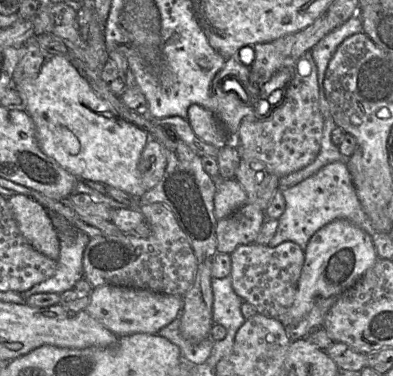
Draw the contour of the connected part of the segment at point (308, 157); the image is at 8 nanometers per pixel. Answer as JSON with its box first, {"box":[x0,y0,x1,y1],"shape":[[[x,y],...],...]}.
{"box":[232,52,324,178],"shape":[[[306,52],[292,69],[285,101],[263,120],[244,121],[232,140],[240,158],[258,162],[279,178],[311,164],[318,156],[324,119],[320,111],[317,66],[312,52]]]}

